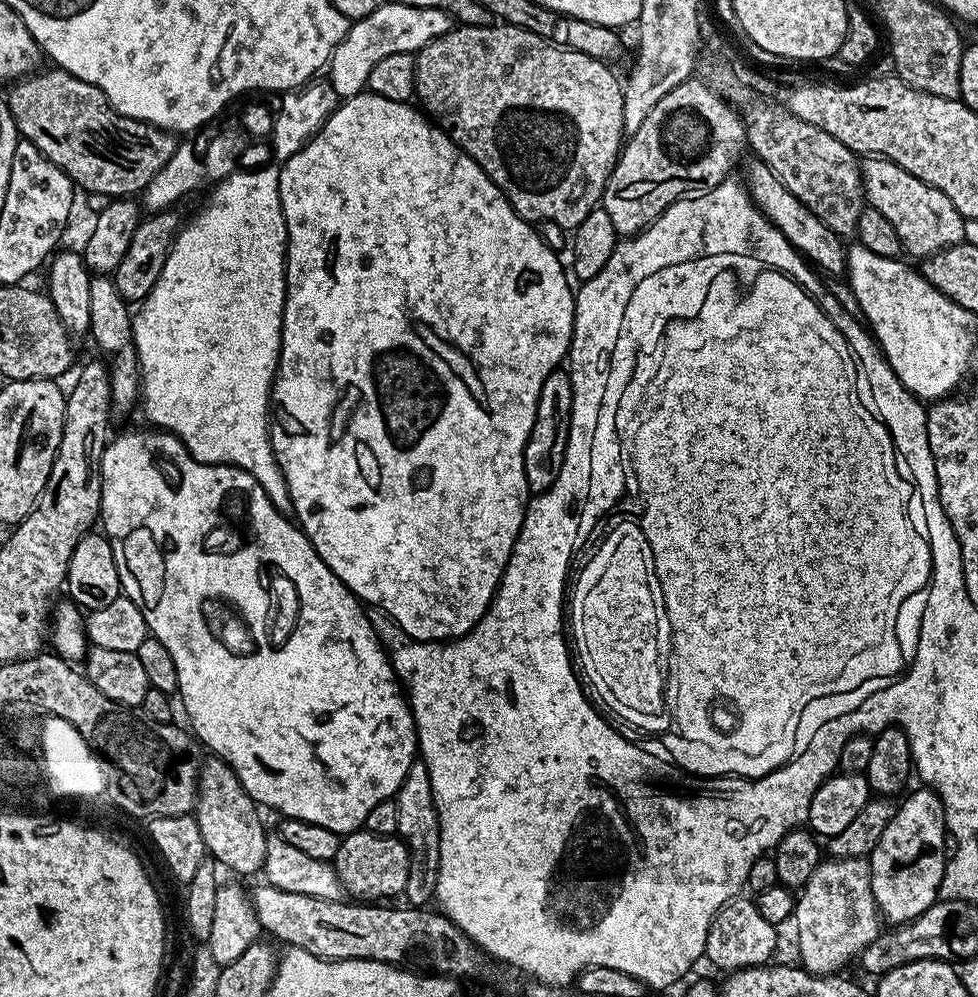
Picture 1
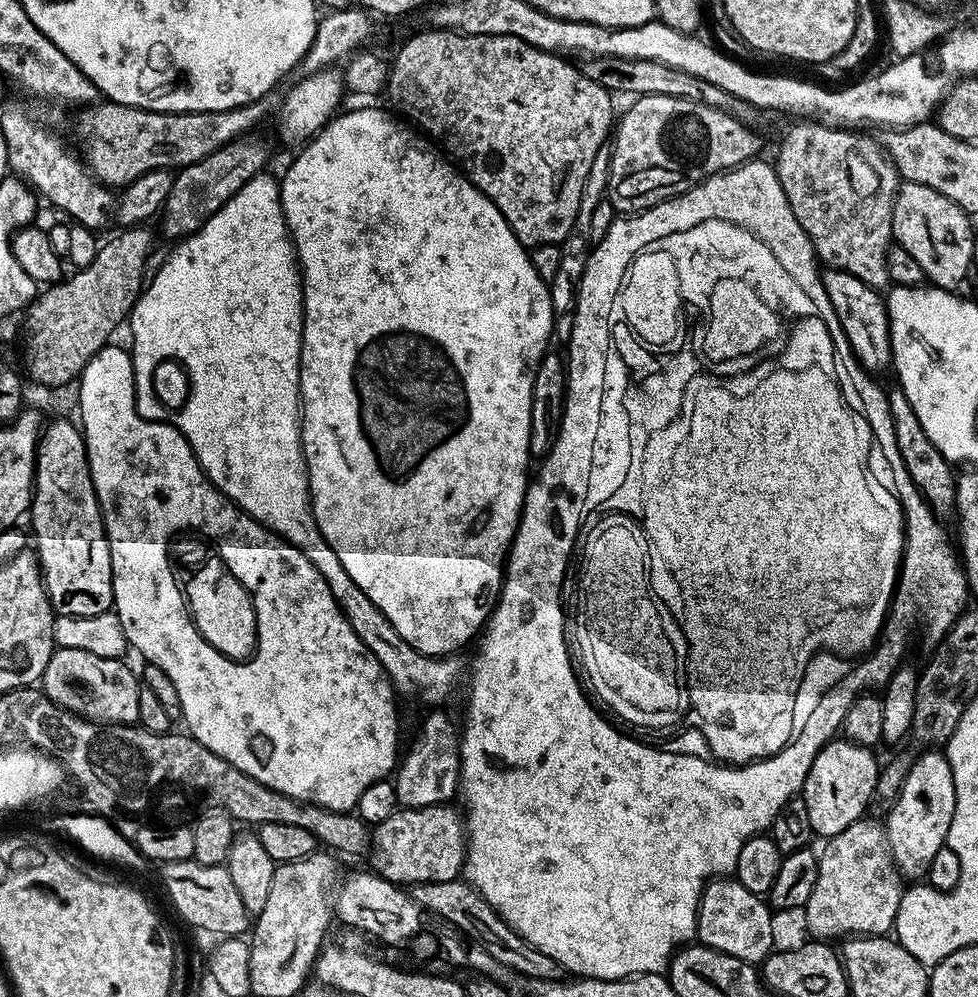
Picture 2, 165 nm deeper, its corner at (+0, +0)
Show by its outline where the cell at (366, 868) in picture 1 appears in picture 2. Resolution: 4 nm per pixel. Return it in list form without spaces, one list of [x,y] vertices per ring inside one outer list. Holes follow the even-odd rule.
[[[435,804],[434,806],[426,806],[425,808],[397,808],[394,814],[390,814],[390,818],[386,818],[386,822],[375,825],[371,829],[372,847],[370,849],[370,857],[372,856],[371,867],[374,872],[382,877],[382,879],[389,880],[390,883],[399,886],[411,886],[413,884],[425,884],[427,880],[430,882],[450,882],[451,880],[461,879],[464,870],[464,861],[468,859],[468,838],[466,835],[466,820],[462,815],[459,807],[452,804]]]

